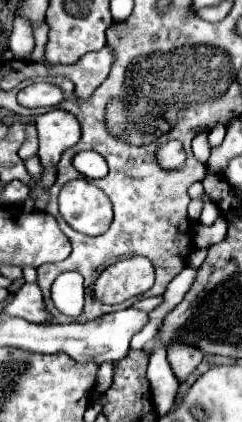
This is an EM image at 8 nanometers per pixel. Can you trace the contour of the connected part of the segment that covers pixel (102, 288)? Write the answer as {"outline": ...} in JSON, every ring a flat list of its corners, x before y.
{"outline":[[133,256,133,258,125,258,119,260,115,264,111,264,95,282,95,296,103,302,103,304,121,304,127,298,133,296,141,296,145,294,149,288,153,286,153,266,147,258,141,256]]}

